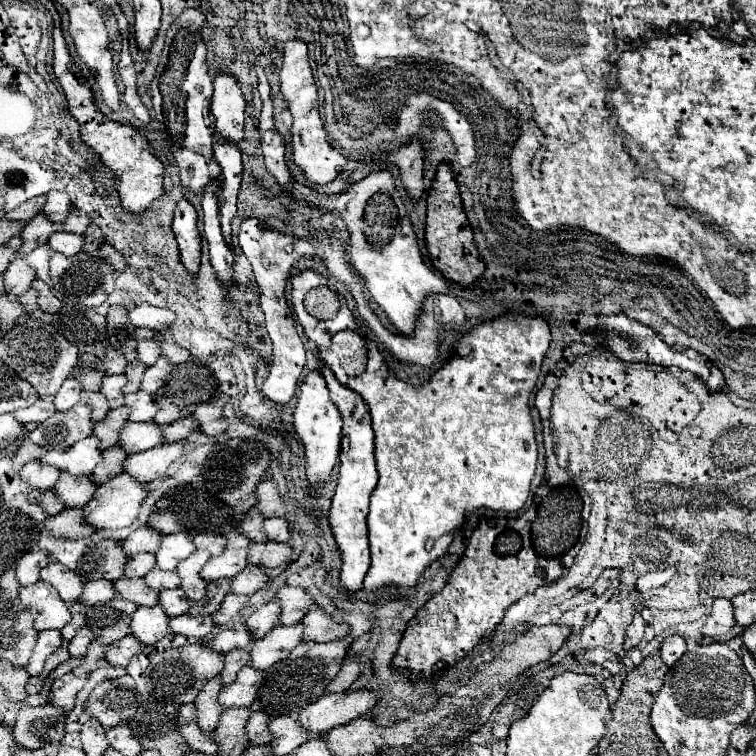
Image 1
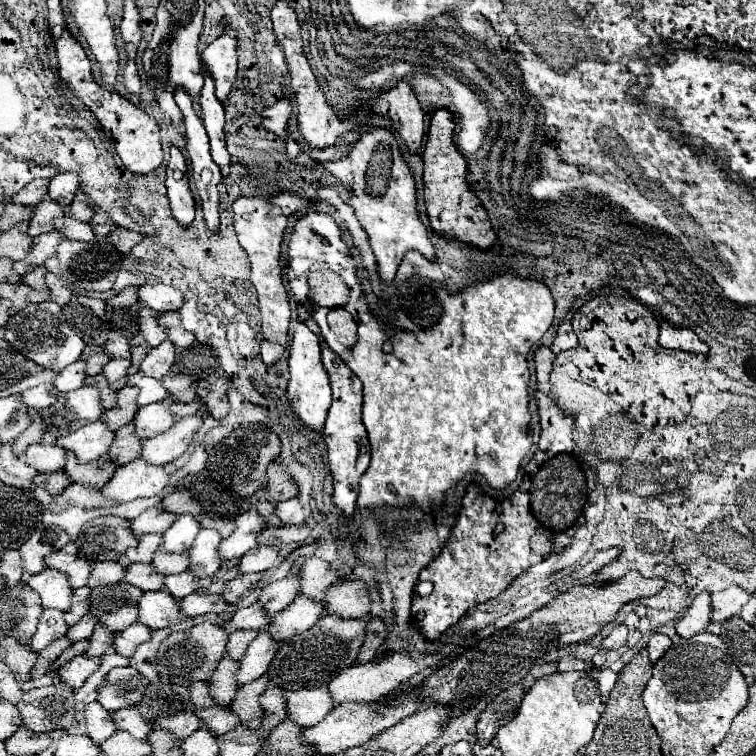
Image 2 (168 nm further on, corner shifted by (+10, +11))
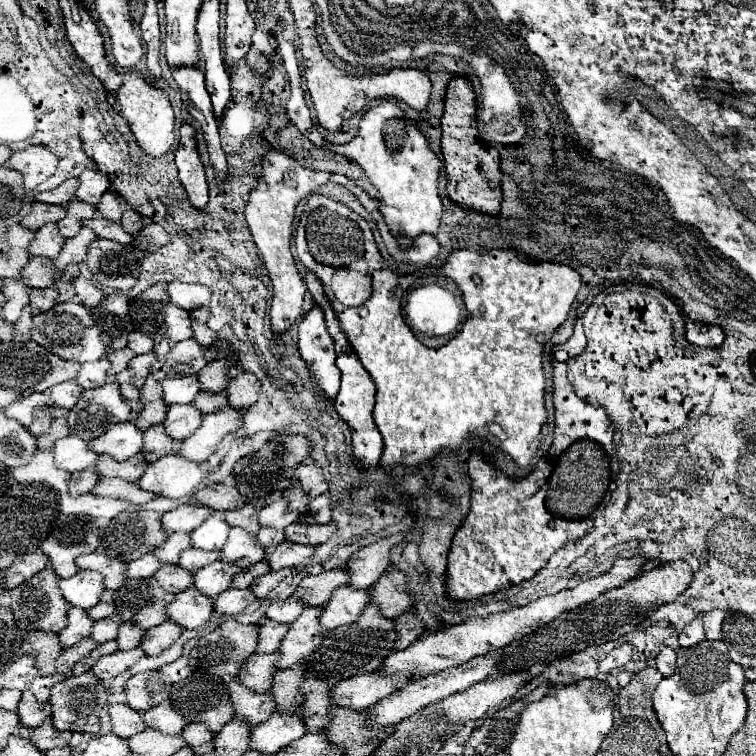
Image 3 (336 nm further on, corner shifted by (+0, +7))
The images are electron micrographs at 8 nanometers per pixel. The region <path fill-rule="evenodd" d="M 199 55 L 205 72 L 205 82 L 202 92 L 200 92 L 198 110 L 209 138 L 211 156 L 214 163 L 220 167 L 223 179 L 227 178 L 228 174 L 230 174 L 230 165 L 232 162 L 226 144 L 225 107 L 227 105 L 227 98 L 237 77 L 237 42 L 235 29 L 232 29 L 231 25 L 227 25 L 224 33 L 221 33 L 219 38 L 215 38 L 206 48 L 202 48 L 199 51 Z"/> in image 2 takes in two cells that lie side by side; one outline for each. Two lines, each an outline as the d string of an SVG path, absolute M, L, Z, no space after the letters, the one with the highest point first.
M227 25L224 33L199 51L204 72L214 79L215 96L227 105L227 98L237 77L236 31Z
M205 72L205 82L199 96L198 110L209 138L210 153L220 167L222 179L230 174L232 162L225 135L225 107L215 96L214 79Z

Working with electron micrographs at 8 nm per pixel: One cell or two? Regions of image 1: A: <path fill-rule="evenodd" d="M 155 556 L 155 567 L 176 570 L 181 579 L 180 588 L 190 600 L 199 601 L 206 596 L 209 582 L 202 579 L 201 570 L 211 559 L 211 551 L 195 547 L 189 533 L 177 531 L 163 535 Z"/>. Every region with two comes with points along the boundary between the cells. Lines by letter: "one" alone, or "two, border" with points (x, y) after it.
A: two, border (197, 549), (184, 558), (175, 567), (176, 569)

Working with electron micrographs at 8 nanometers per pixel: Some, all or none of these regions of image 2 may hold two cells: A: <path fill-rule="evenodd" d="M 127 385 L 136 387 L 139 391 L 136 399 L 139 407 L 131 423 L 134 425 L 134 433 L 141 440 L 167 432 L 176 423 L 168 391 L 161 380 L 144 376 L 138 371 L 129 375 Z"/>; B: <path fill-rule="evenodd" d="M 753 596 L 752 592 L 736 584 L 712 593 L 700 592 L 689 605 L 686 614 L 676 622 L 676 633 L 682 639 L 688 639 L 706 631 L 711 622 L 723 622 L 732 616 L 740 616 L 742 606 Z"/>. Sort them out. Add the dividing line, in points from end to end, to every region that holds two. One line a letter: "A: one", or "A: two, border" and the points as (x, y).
A: two, border (167, 400), (145, 403), (139, 407)
B: two, border (711, 593), (711, 607), (711, 621)

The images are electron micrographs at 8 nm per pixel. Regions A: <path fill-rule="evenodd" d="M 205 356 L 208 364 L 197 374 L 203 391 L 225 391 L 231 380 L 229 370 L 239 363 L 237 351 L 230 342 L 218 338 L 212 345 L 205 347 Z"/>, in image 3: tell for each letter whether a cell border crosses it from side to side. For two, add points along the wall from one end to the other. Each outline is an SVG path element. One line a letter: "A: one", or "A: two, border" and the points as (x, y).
A: one

